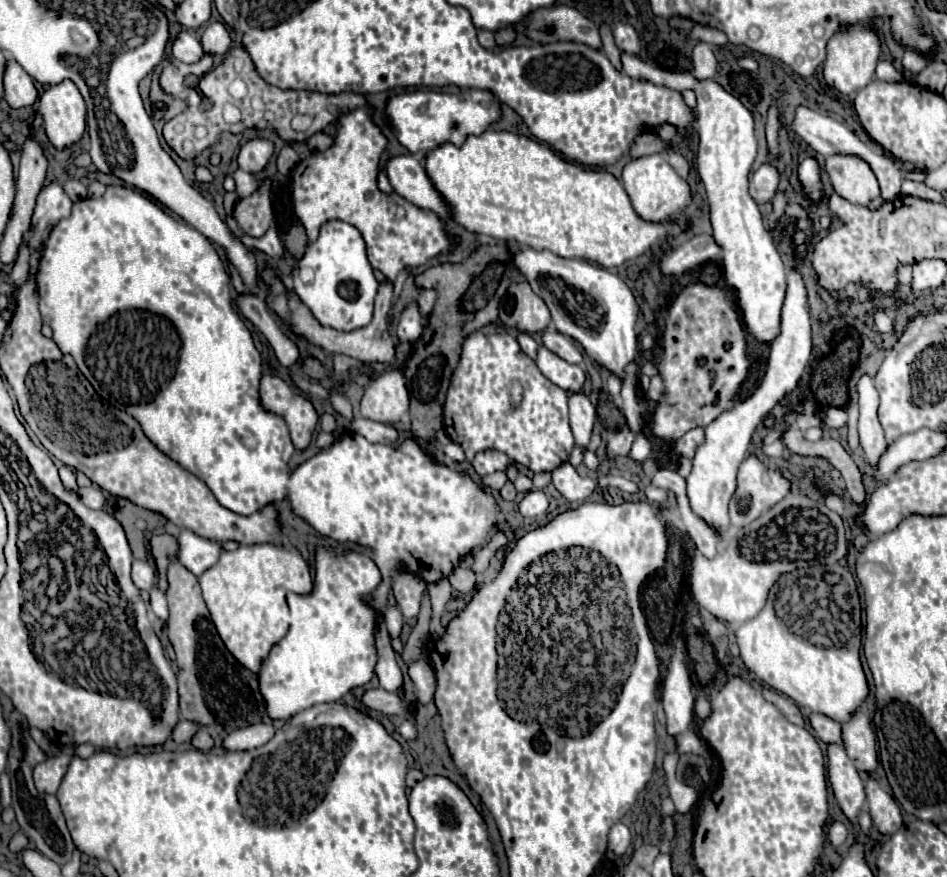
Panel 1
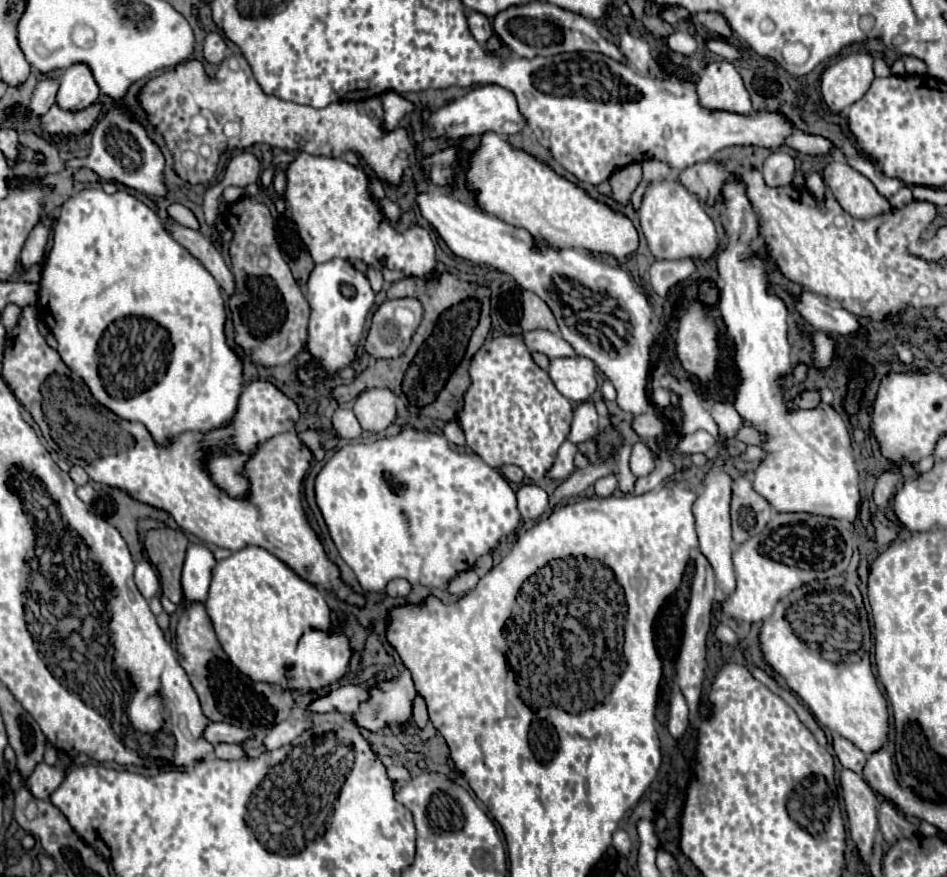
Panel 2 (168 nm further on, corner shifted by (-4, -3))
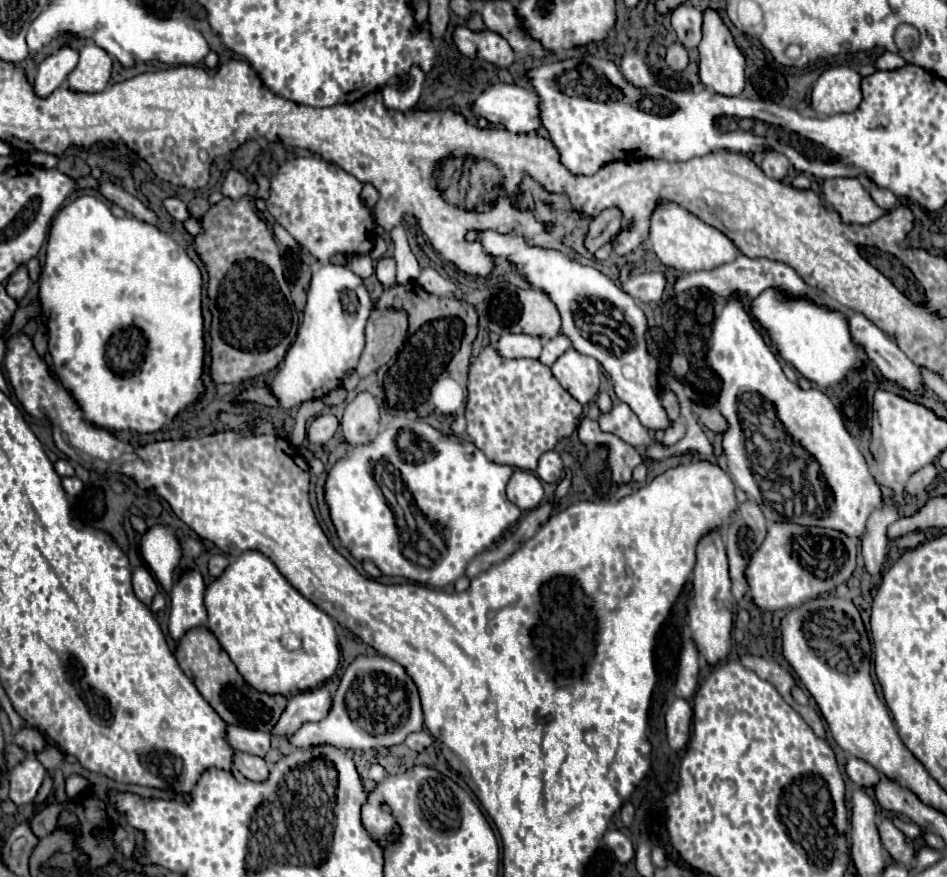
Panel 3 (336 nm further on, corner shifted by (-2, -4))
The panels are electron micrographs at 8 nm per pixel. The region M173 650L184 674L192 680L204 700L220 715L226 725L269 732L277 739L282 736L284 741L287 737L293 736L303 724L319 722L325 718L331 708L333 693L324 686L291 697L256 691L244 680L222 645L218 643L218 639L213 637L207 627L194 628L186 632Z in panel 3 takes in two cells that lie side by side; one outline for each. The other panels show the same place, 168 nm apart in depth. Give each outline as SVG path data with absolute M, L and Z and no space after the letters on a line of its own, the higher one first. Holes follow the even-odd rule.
M199 627L186 632L173 650L184 674L192 680L204 700L220 715L226 725L269 732L278 722L285 710L287 697L264 694L252 688L209 628Z
M319 686L317 689L301 692L287 697L284 712L278 722L274 724L269 734L277 739L286 740L293 736L299 728L308 722L319 722L328 715L332 704L331 693L326 687Z

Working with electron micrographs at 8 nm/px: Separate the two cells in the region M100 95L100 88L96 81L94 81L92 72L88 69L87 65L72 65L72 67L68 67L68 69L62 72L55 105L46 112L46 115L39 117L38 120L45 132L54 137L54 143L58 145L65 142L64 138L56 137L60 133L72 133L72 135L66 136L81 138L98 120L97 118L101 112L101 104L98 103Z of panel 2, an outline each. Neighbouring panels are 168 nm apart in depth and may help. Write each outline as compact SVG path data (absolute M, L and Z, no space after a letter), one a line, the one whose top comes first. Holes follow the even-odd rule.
M77 64L62 72L56 105L63 111L83 111L97 104L101 91L87 65Z
M99 103L78 112L63 111L55 104L46 112L46 115L39 117L38 120L45 132L54 137L54 143L61 145L64 144L65 139L60 139L56 135L72 133L66 136L81 138L97 122L100 112L101 104Z

